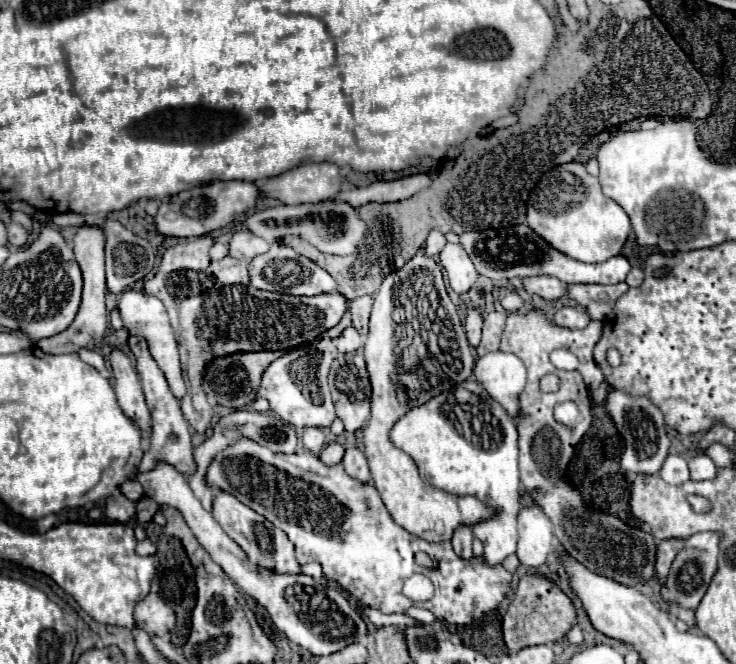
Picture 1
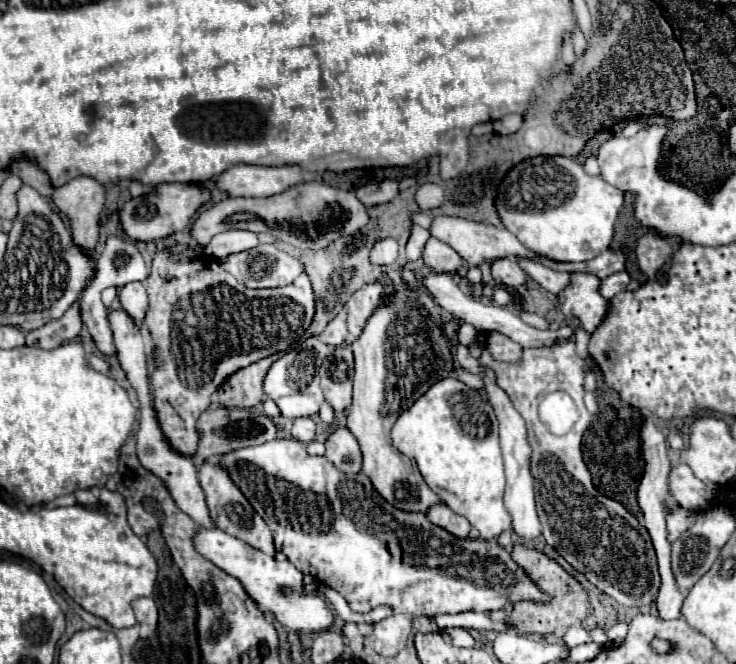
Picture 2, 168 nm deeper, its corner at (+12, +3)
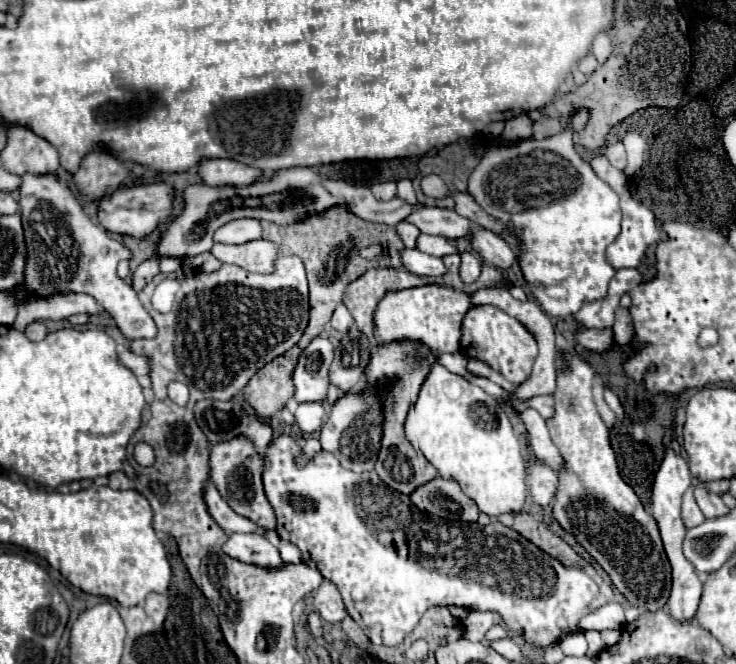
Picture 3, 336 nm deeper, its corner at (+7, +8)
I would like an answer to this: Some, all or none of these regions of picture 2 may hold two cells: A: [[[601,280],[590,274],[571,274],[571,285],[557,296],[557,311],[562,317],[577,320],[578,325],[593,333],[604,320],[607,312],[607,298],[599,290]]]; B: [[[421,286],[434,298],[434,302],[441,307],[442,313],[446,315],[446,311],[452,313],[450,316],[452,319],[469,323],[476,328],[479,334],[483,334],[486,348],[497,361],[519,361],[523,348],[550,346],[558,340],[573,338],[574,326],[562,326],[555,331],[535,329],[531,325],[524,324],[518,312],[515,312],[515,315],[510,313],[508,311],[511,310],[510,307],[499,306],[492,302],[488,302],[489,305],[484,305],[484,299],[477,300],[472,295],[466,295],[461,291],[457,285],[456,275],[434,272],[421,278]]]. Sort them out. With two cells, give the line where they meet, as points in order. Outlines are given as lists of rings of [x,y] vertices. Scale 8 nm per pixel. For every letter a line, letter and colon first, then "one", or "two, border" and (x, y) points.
A: one
B: two, border (483, 334), (486, 331), (490, 332), (492, 330), (502, 332), (523, 347)

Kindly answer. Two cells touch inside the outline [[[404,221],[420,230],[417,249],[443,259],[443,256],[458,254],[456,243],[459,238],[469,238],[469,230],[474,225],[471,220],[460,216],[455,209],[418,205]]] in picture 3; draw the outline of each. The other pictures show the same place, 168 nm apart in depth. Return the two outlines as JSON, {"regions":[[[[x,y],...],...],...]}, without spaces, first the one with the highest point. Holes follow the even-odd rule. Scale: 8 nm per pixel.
{"regions":[[[[418,205],[410,212],[404,221],[410,222],[420,230],[420,233],[443,236],[452,241],[459,238],[469,238],[469,230],[474,225],[471,220],[460,216],[455,209]]],[[[419,233],[416,247],[424,254],[440,259],[450,254],[458,254],[456,243],[443,236]]]]}

